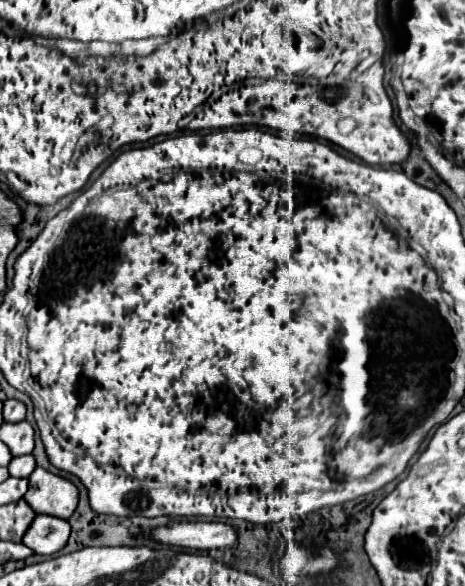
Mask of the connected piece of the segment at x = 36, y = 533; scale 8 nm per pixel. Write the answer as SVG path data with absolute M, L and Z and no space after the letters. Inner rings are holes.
M40 514L34 518L34 522L28 528L28 532L24 534L22 542L28 548L32 548L36 554L50 556L50 554L60 552L66 546L68 536L70 536L68 520Z

